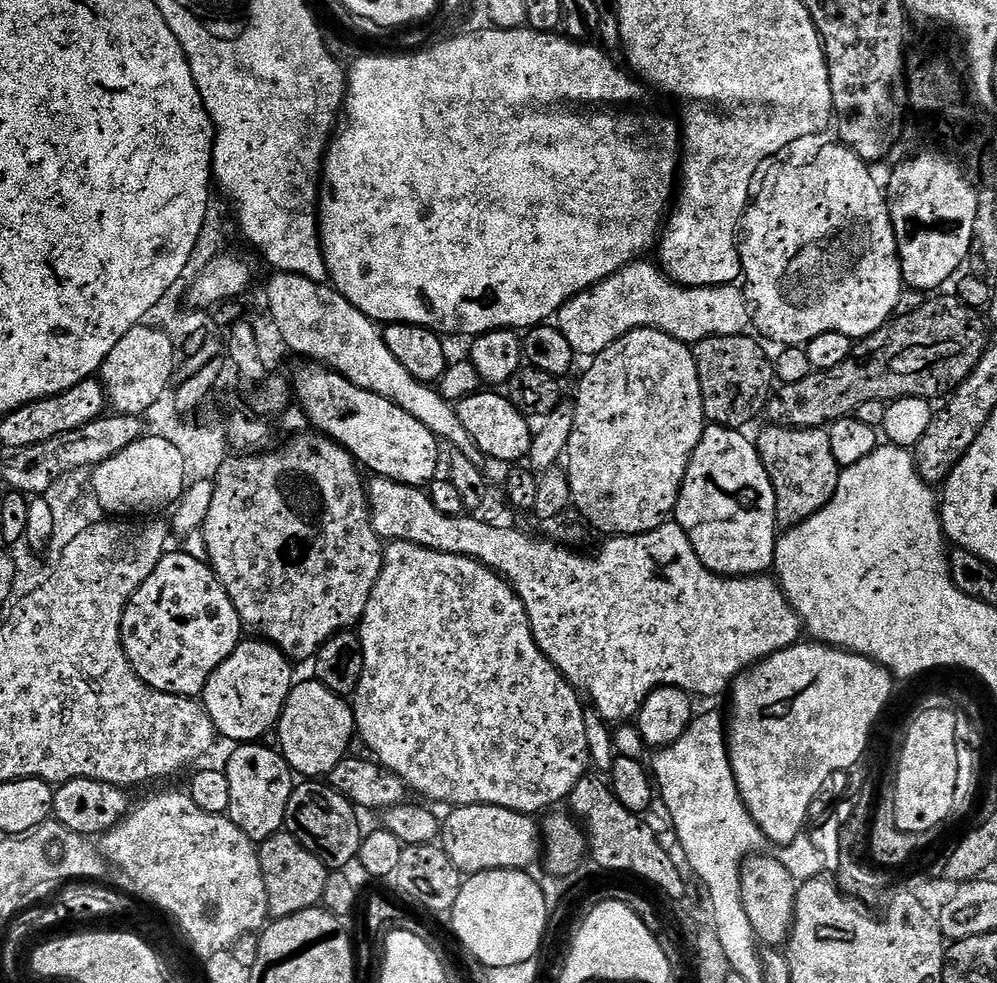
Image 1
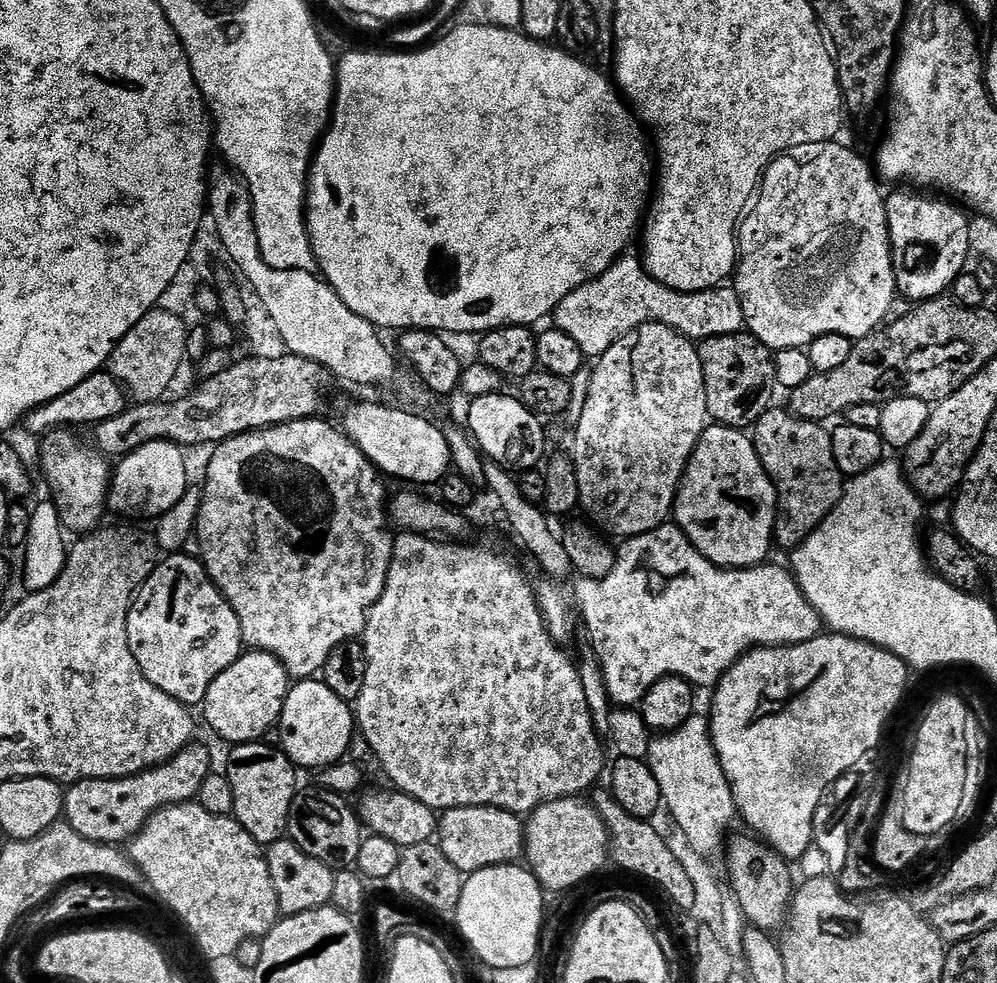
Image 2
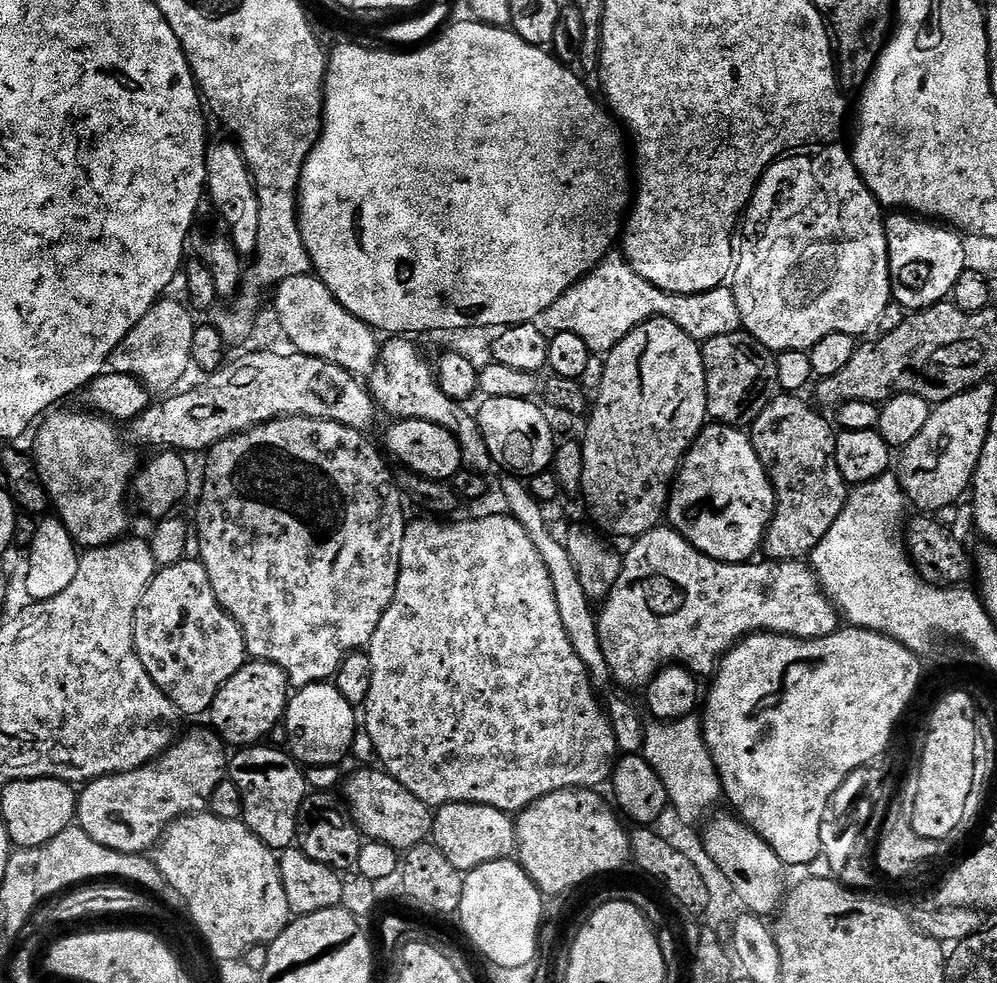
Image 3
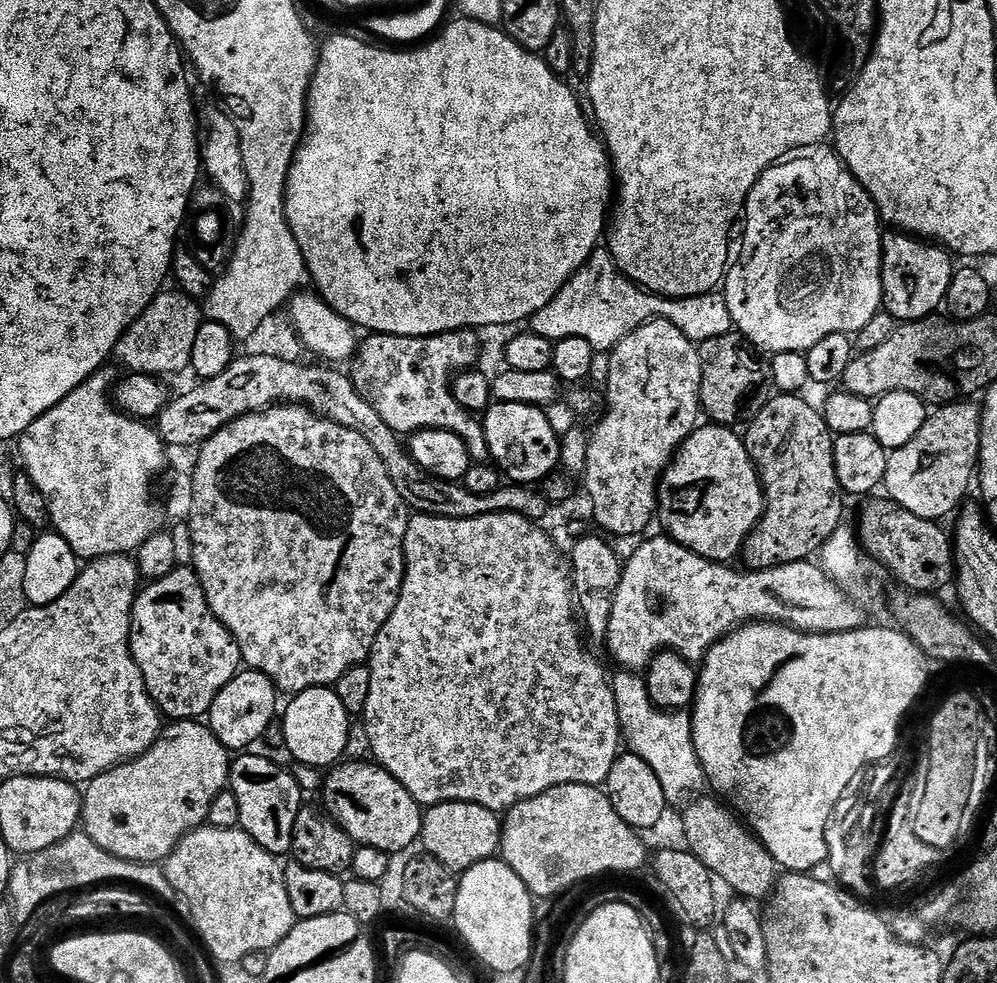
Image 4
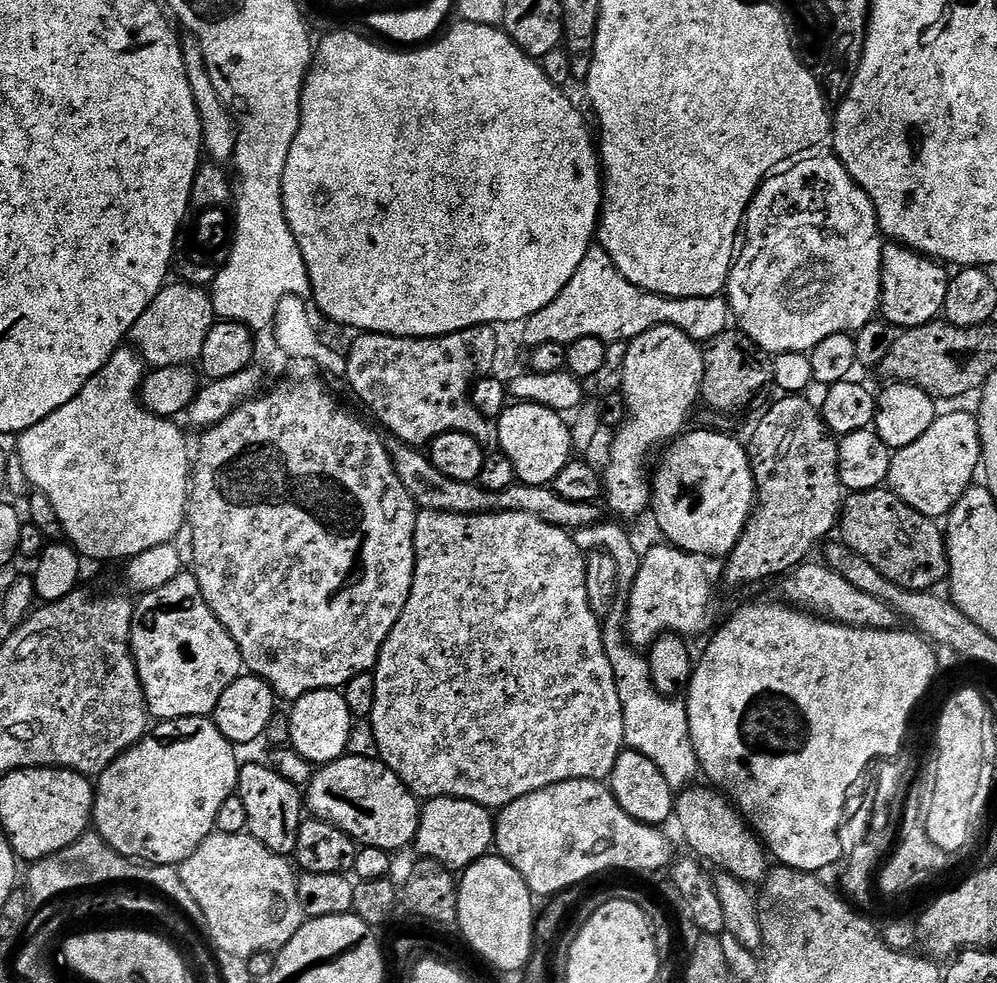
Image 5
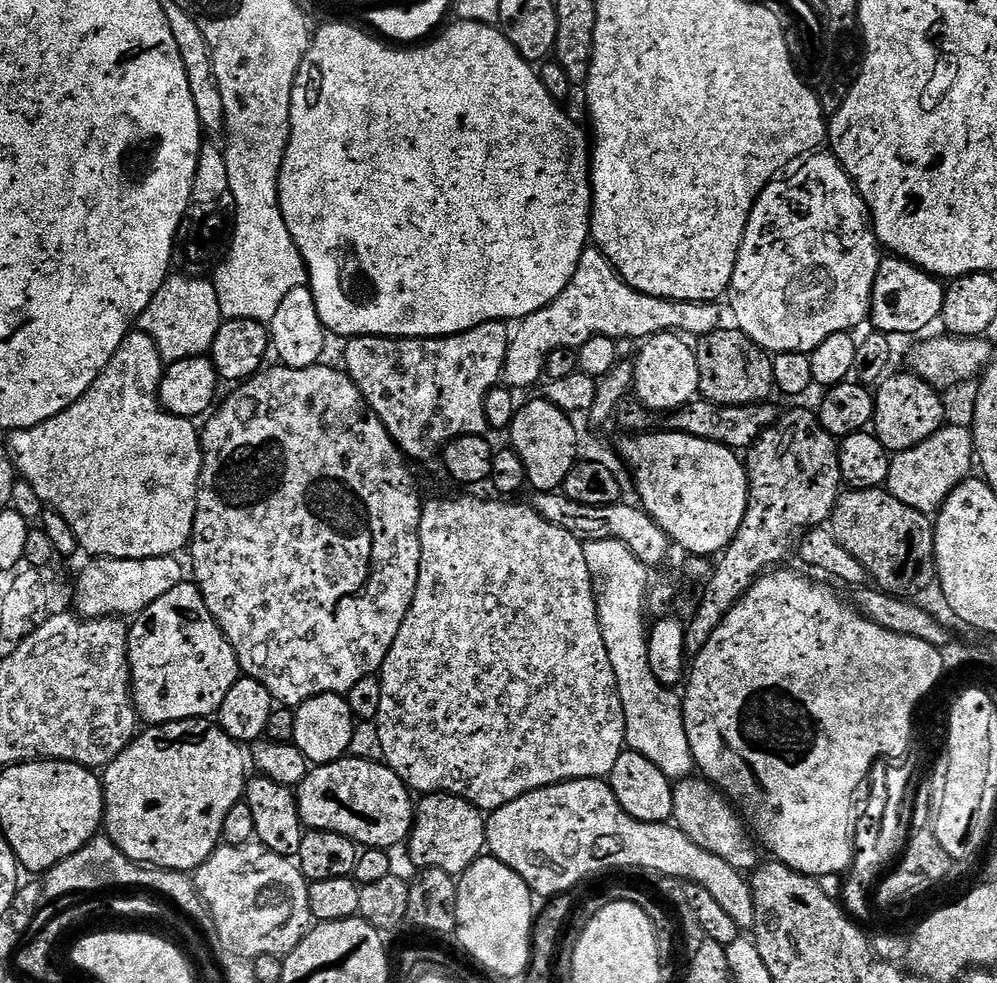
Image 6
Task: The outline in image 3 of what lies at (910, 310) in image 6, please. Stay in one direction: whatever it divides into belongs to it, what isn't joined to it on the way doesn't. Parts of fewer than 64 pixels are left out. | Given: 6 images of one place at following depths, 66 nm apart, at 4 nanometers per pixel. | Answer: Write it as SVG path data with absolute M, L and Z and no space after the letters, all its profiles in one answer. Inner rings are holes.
M903 210L893 211L885 219L884 229L893 301L905 310L923 310L945 303L951 297L958 278L966 271L965 237L955 228Z

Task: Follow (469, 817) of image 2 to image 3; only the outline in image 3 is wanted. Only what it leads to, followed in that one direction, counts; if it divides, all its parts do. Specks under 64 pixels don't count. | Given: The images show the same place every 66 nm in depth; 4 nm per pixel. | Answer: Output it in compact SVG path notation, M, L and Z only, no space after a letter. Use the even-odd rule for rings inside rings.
M445 804L435 809L431 843L459 872L473 872L478 866L495 860L507 860L516 850L516 822L509 813L481 804Z

